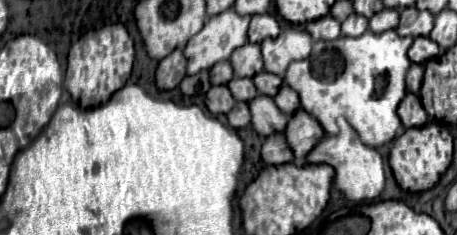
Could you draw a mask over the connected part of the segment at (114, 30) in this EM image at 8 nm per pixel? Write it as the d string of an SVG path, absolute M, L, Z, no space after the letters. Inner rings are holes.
M121 23L90 30L78 42L71 46L67 57L64 86L80 108L96 108L128 82L134 66L134 42Z

